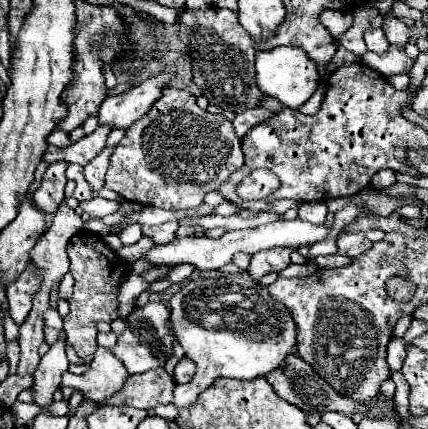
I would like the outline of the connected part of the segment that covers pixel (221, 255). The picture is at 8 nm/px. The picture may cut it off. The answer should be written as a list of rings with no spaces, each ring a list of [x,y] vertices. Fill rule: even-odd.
[[[290,220],[290,222],[272,222],[254,230],[234,230],[226,232],[222,238],[176,238],[174,242],[166,246],[154,246],[144,258],[152,264],[182,264],[188,262],[200,270],[218,270],[224,264],[232,262],[232,256],[236,252],[246,252],[246,254],[256,254],[260,250],[270,250],[276,246],[292,246],[292,248],[302,248],[302,246],[312,246],[314,242],[324,240],[328,234],[328,226],[312,226],[310,222],[300,222]]]

